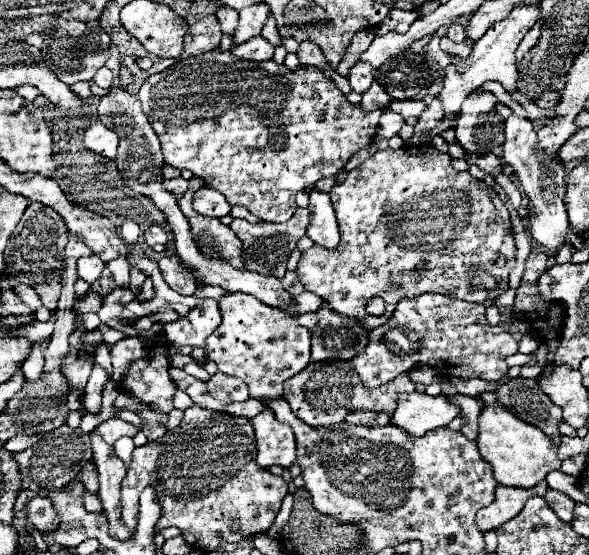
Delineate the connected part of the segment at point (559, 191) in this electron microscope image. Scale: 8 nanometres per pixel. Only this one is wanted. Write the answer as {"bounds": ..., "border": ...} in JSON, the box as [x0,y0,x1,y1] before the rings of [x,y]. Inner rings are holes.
{"bounds":[503,114,569,252],"border":[[[517,114],[505,120],[505,144],[503,144],[503,160],[515,170],[523,192],[531,200],[531,208],[535,212],[535,218],[529,224],[531,236],[535,242],[543,244],[549,252],[557,252],[563,242],[565,234],[569,230],[567,212],[563,204],[563,192],[565,192],[565,170],[563,164],[557,160],[547,160],[543,152],[537,150],[537,132],[527,118],[519,118]]]}

